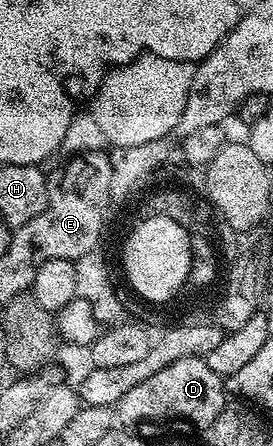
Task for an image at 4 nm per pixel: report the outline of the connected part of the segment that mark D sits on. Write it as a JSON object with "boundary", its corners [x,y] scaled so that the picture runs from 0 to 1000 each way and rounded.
{"boundary":[[[670,800],[634,809],[612,827],[590,827],[557,845],[538,845],[495,872],[458,881],[421,908],[421,930],[440,955],[458,962],[498,960],[498,948],[527,939],[681,939],[711,948],[722,962],[777,953],[832,901],[832,868],[813,843],[751,814],[747,803]]]}

